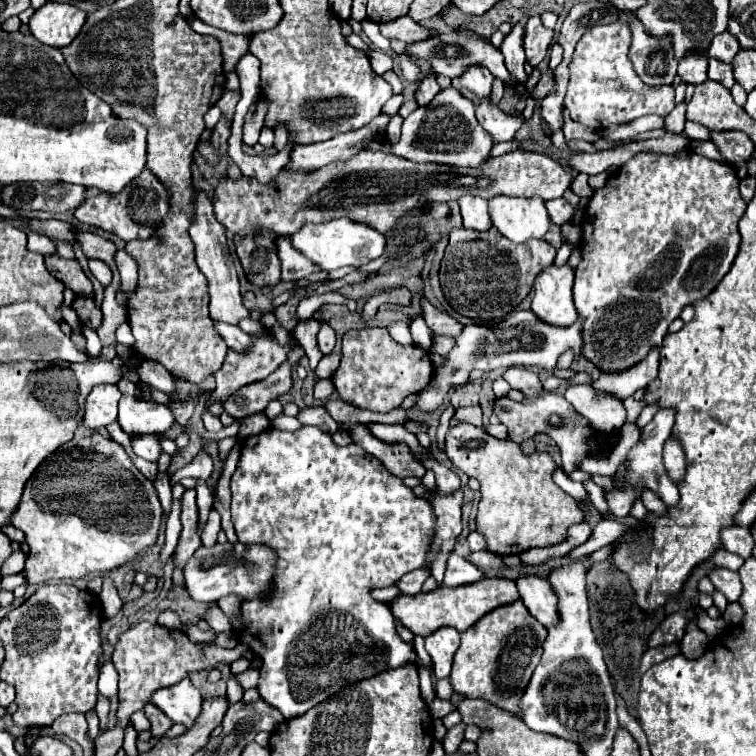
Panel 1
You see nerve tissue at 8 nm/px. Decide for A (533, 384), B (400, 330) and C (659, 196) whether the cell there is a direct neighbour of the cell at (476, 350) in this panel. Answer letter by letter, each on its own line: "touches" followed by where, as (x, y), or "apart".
A: touches (520, 366)
B: apart
C: touches (582, 336)

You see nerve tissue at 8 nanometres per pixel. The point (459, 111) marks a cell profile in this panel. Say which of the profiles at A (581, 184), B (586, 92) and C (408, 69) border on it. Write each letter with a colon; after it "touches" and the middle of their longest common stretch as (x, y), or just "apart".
A: apart
B: apart
C: apart

